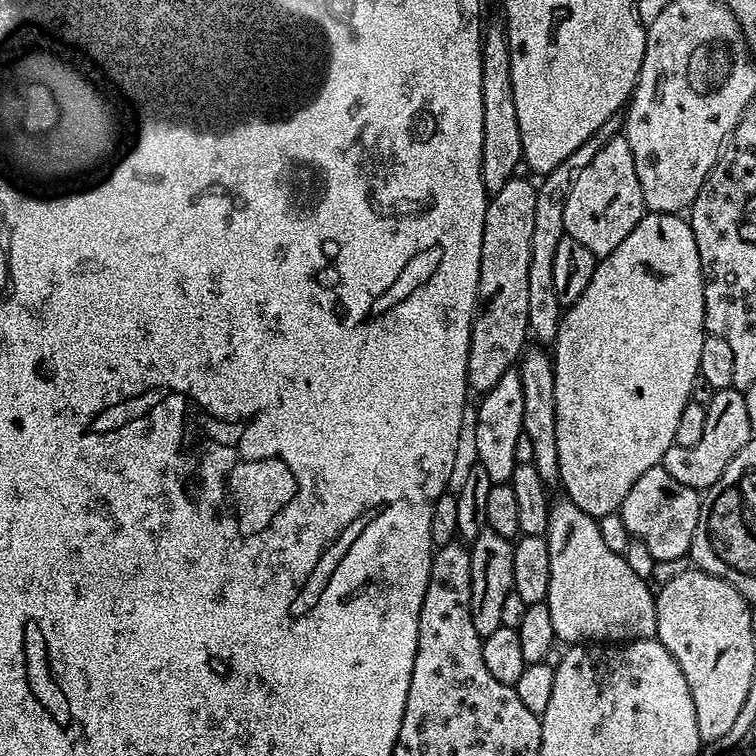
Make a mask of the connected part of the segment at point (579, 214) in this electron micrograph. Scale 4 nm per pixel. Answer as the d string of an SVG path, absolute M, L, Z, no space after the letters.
M623 134L615 136L598 150L598 154L594 154L590 166L586 166L572 183L564 207L564 231L578 238L578 242L597 258L603 258L616 249L618 242L622 242L634 226L638 226L645 214L642 186L638 186L638 170L634 170L630 142Z

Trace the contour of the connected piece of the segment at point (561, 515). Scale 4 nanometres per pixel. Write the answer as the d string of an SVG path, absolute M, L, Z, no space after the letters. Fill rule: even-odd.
M553 499L548 505L546 533L550 550L550 588L546 603L550 610L550 618L554 621L554 634L557 641L571 646L585 642L653 639L658 626L658 614L656 592L651 588L652 584L647 579L634 574L621 553L610 550L610 546L606 546L597 517L586 514L573 500L559 499Z

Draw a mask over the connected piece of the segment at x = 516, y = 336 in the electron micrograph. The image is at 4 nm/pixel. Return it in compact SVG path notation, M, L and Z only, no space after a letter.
M515 176L508 180L488 201L482 258L479 259L479 290L483 297L491 298L473 317L470 353L467 354L467 382L469 389L476 394L493 389L502 374L517 363L529 335L530 241L533 238L537 187L521 178Z

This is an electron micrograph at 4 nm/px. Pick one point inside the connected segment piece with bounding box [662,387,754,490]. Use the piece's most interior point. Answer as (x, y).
(727, 429)

